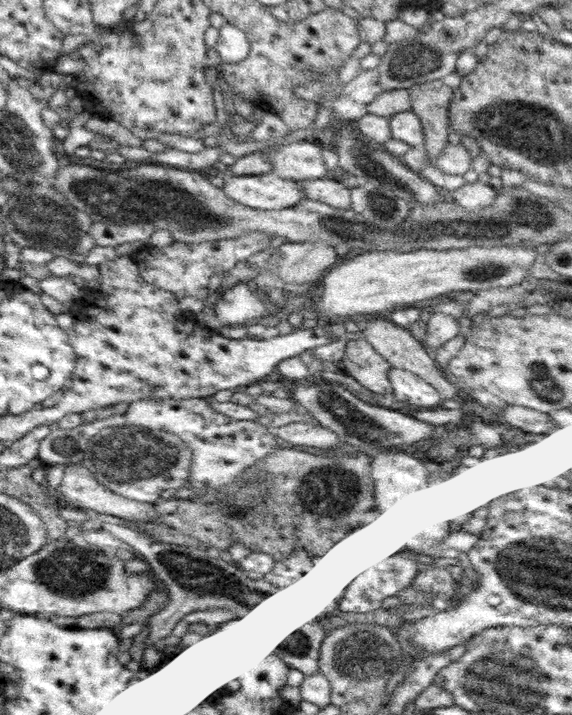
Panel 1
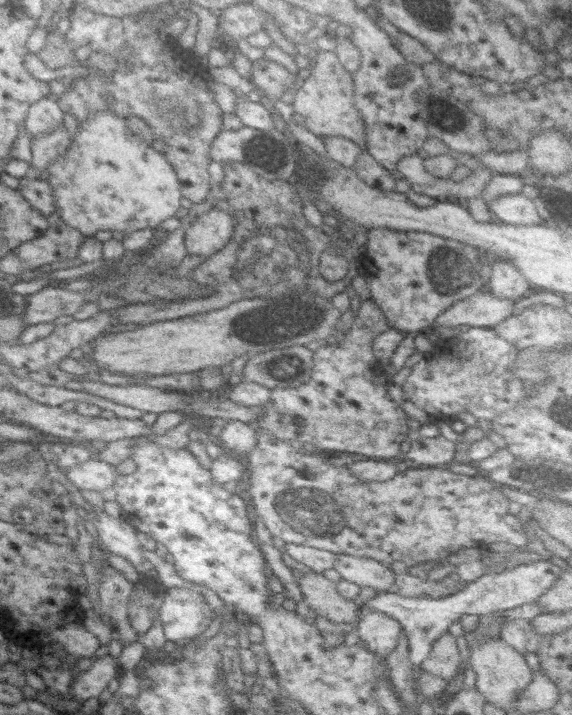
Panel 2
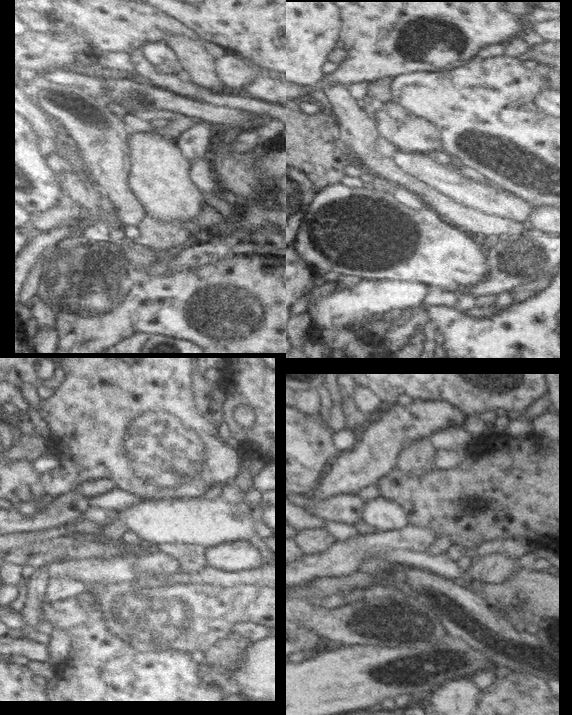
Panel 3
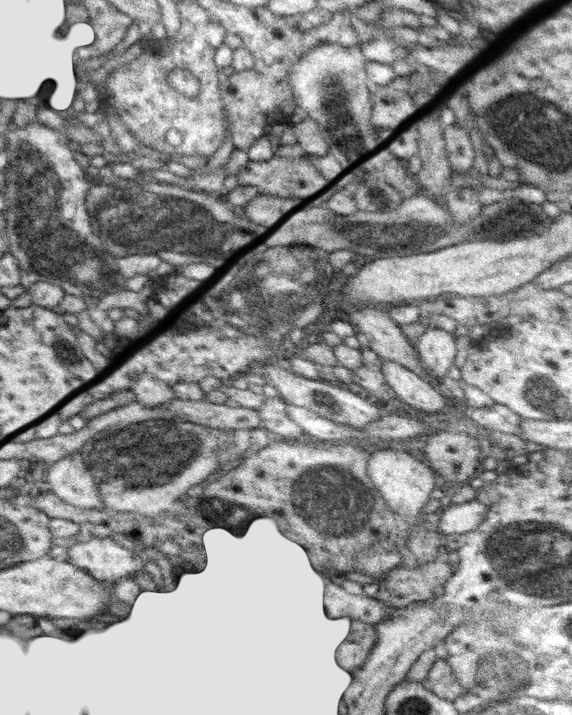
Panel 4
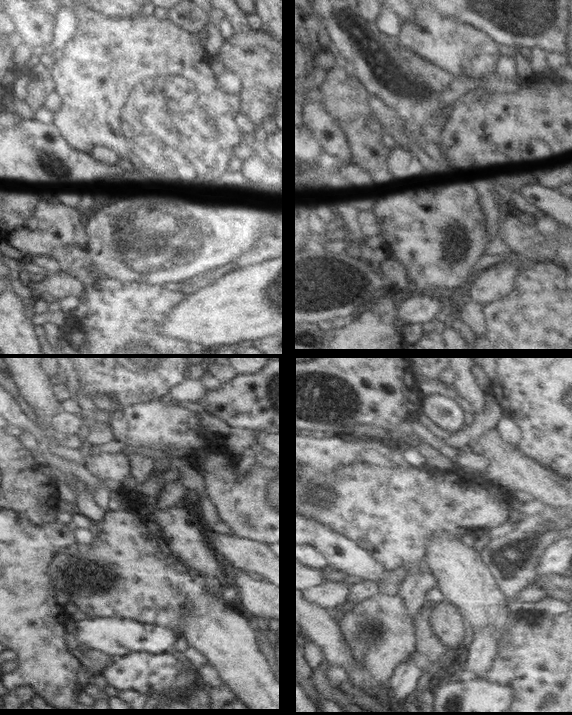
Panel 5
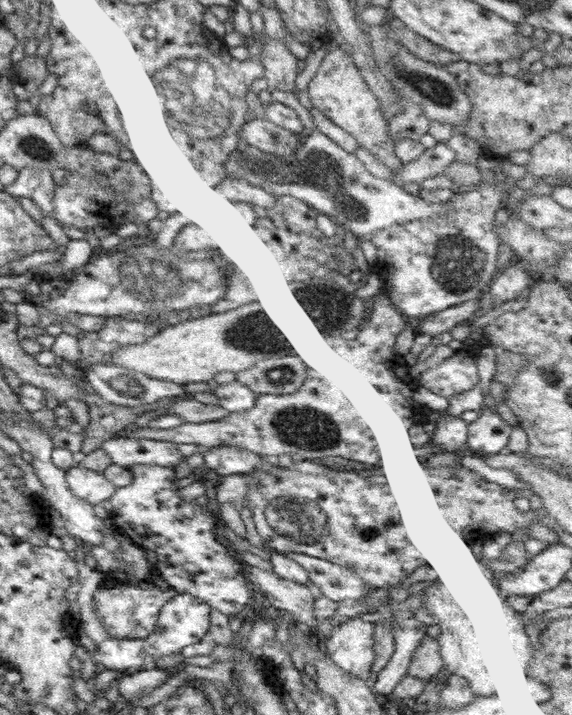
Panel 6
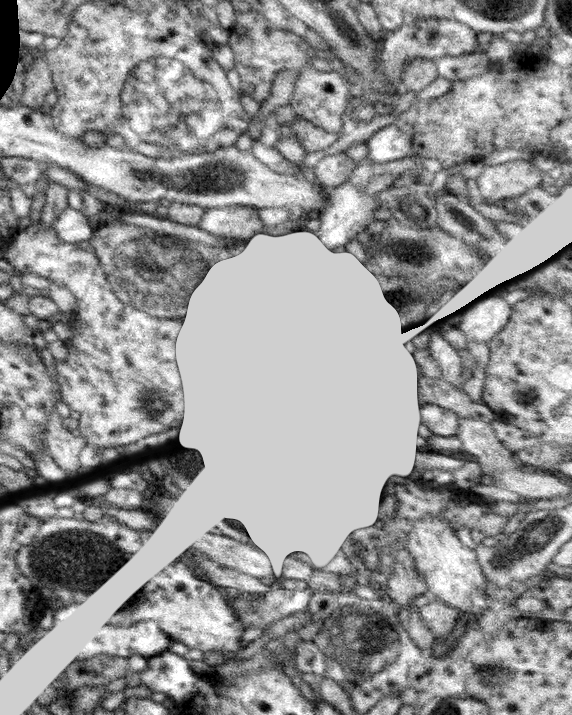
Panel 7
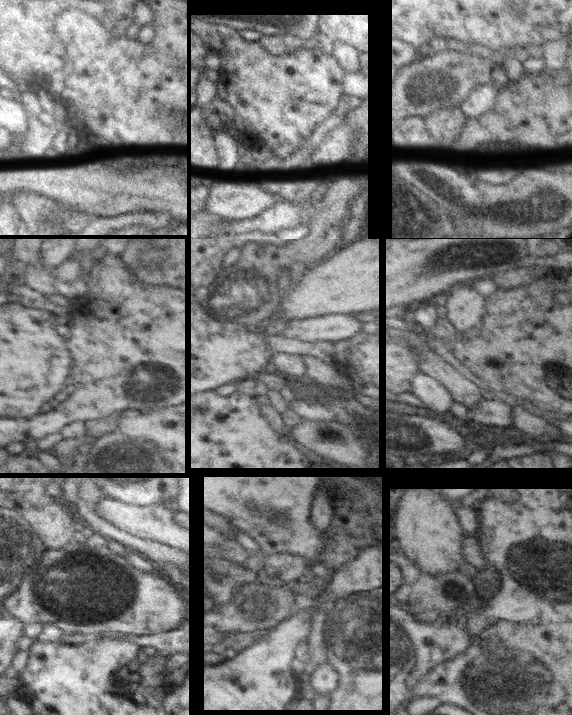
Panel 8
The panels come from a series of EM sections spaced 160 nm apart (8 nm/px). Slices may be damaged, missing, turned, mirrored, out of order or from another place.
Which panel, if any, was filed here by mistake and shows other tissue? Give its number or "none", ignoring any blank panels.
none

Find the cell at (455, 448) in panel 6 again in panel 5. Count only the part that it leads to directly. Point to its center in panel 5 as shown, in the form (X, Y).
(443, 411)

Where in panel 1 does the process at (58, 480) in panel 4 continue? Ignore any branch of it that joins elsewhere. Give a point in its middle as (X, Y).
(77, 486)

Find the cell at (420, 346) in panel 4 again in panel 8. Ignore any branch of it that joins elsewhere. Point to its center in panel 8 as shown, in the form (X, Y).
(463, 308)

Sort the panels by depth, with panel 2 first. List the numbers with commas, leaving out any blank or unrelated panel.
2, 6, 5, 7, 3, 8, 1, 4

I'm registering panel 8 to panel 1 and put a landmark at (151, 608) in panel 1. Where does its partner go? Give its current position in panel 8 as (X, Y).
(160, 625)

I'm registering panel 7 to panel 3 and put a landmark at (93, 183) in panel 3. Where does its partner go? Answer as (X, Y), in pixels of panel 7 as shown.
(366, 541)

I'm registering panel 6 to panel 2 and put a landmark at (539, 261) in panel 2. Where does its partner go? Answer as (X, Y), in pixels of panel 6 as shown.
(551, 253)

